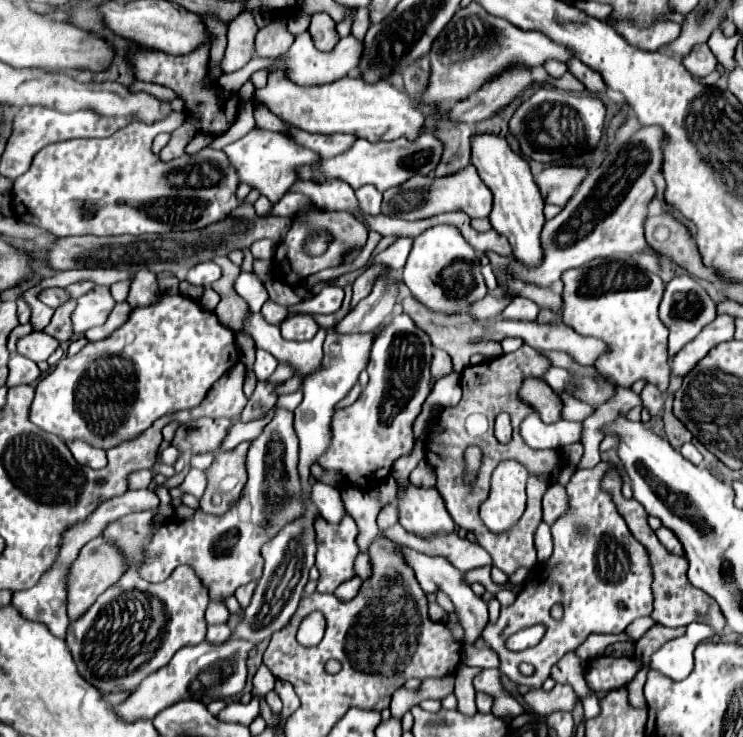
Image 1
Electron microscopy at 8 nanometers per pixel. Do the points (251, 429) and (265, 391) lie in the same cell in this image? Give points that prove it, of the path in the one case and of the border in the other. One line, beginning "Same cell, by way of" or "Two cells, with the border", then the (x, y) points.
Two cells, with the border (239, 420), (249, 422), (250, 420), (255, 420), (256, 418), (264, 417), (273, 407), (275, 407)

